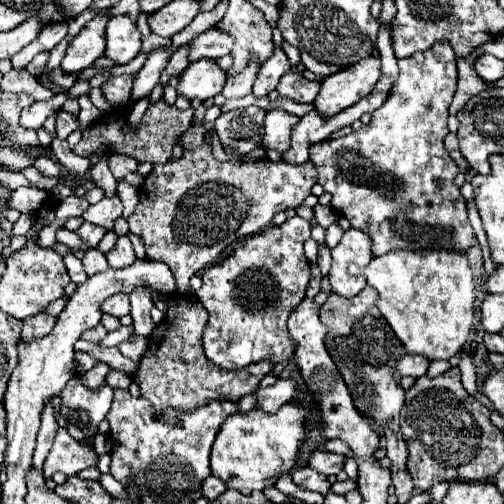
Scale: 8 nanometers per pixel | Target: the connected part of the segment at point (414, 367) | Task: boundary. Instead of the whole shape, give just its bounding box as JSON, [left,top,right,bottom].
[396,354,430,378]

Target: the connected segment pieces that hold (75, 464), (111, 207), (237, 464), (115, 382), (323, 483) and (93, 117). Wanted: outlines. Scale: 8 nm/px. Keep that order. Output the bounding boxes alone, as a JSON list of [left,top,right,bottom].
[[44,428,98,478],[82,194,122,230],[212,404,306,494],[106,372,130,390],[292,468,331,497],[78,95,103,130]]

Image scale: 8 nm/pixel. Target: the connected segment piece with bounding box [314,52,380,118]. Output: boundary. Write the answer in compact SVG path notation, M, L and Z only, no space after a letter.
M376 52L374 56L324 78L320 92L314 100L314 106L324 118L336 116L338 112L346 110L348 106L354 106L358 100L368 96L374 90L378 78L380 58Z

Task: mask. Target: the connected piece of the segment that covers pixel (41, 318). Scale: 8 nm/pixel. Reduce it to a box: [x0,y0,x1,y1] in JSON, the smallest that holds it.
[22,314,56,340]

